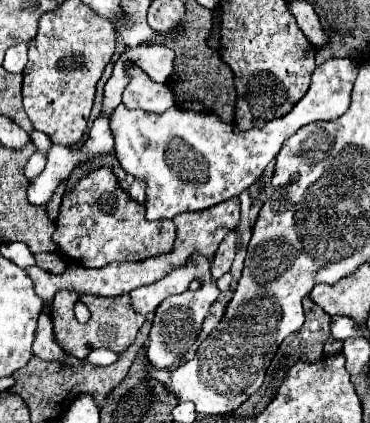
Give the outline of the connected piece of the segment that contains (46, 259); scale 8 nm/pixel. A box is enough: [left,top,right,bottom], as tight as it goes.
[34,252,66,274]

